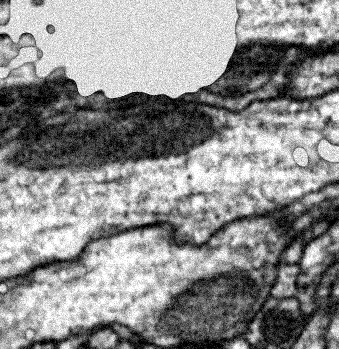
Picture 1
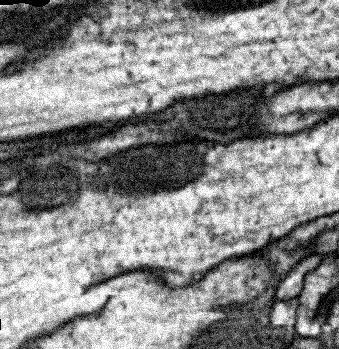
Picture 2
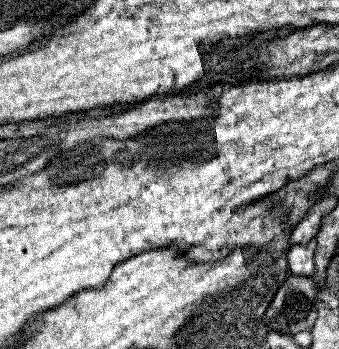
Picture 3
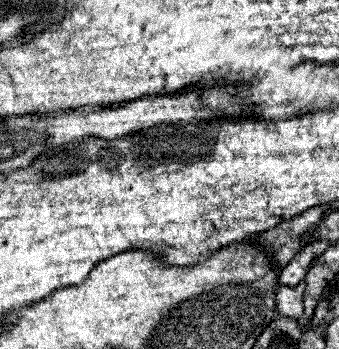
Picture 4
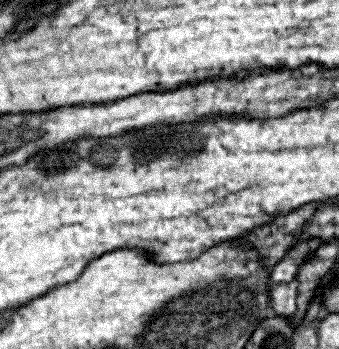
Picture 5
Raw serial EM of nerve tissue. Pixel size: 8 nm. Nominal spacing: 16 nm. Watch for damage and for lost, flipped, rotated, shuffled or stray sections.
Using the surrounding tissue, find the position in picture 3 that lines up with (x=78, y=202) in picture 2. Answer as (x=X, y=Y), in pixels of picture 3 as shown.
(x=105, y=179)

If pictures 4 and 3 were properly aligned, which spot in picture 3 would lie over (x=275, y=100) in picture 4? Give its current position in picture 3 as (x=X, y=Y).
(x=274, y=62)

